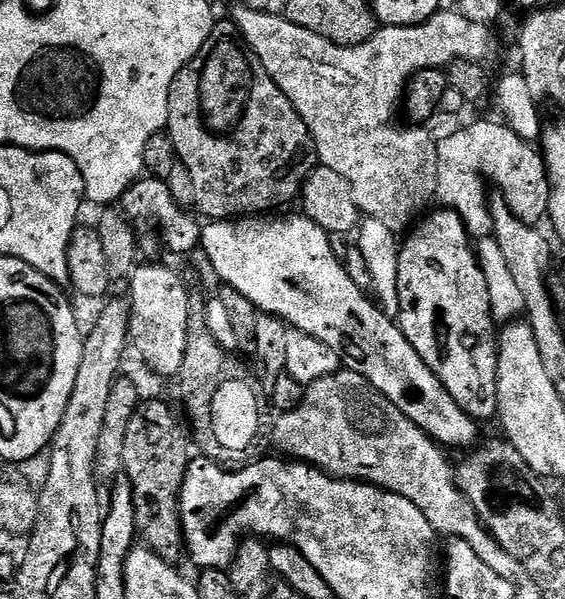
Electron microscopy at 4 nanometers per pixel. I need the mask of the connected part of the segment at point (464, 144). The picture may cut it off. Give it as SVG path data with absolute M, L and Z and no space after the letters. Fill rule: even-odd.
M484 119L476 121L436 143L438 151L437 202L456 212L474 239L494 233L490 195L482 177L490 179L510 207L512 214L527 225L541 224L548 214L549 179L543 154L531 143L521 139L504 122ZM536 149L536 150L535 150ZM440 201L440 202L439 202Z

